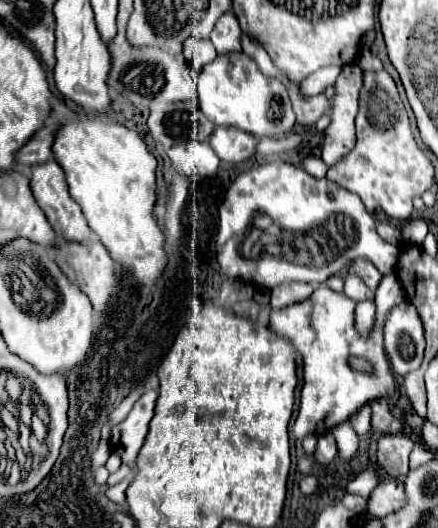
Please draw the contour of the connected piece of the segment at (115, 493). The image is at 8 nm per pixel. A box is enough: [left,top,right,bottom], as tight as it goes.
[107,475,133,505]

